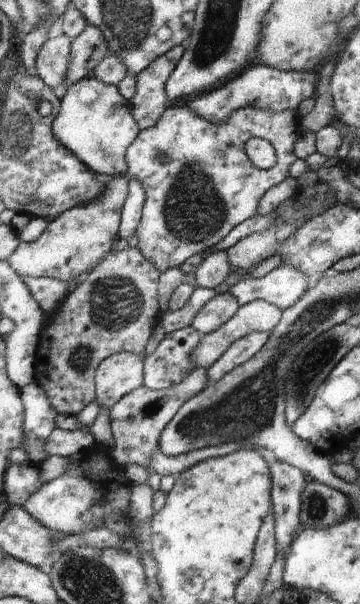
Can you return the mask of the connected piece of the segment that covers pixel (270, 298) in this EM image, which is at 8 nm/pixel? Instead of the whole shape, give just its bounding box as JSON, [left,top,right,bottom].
[229,264,308,312]

